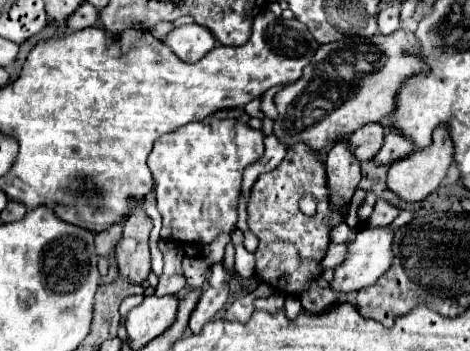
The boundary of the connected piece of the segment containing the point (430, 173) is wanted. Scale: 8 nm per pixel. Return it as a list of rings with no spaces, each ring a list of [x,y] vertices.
[[[440,125],[434,131],[434,141],[432,141],[432,145],[428,149],[416,151],[408,159],[402,159],[402,161],[396,161],[394,165],[390,165],[388,177],[386,177],[386,187],[392,193],[396,193],[400,199],[408,201],[408,203],[416,203],[416,201],[426,199],[430,193],[434,193],[438,189],[440,181],[444,179],[446,169],[452,163],[452,151],[454,151],[454,145],[450,143],[448,131],[446,131],[444,125]]]

